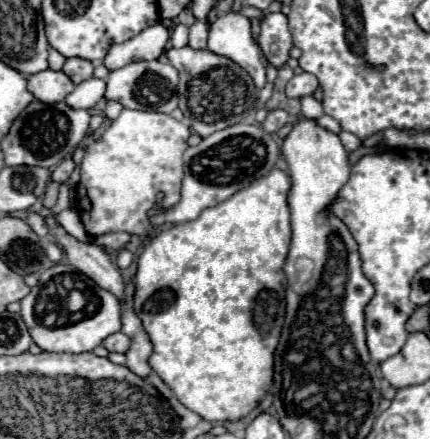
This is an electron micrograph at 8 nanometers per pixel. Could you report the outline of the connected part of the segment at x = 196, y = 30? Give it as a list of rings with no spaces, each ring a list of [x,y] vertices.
[[[196,21],[190,27],[190,47],[192,49],[206,49],[206,41],[208,41],[208,23],[206,21]]]

